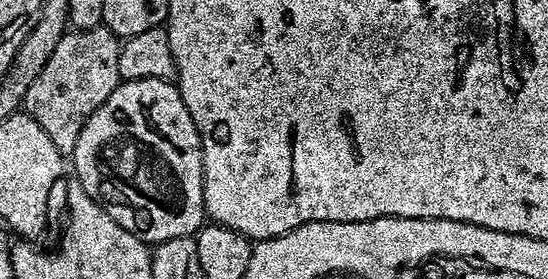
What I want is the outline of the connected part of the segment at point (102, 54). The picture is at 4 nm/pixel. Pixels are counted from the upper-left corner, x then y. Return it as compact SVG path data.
M104 25L90 31L66 30L59 45L55 45L55 53L47 57L47 65L43 65L35 81L31 81L25 94L24 114L39 121L43 133L51 137L55 149L59 149L63 157L72 156L79 133L83 133L83 125L87 125L91 113L95 113L122 82L119 73L121 44L122 40Z

